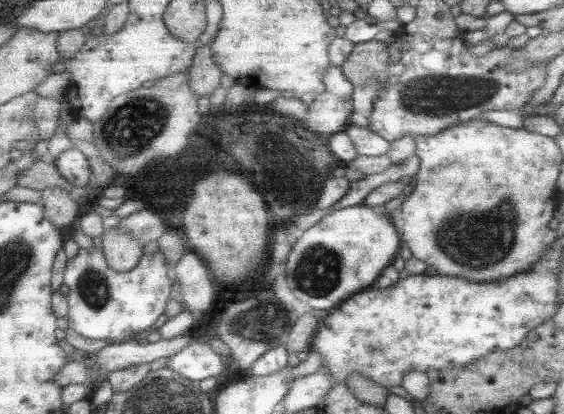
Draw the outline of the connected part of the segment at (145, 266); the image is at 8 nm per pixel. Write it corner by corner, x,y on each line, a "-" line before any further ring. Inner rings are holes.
94,246
89,251
79,249
77,254
68,260
62,273
62,283
69,289
66,294
67,328
83,338
111,341
111,344
137,340
141,334
152,330
155,321
167,307
167,299
174,291
173,279
165,265
165,259
158,250
153,254
142,254
129,271
119,273
108,268
103,254

